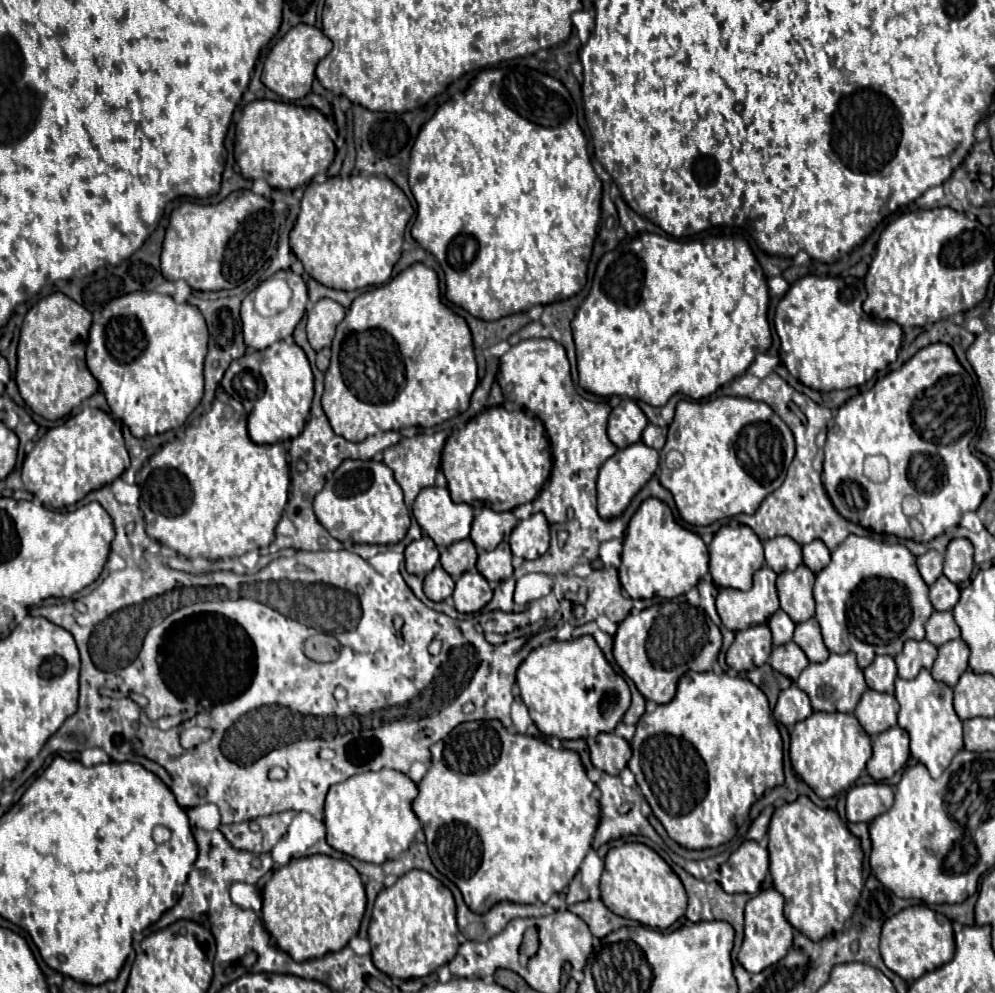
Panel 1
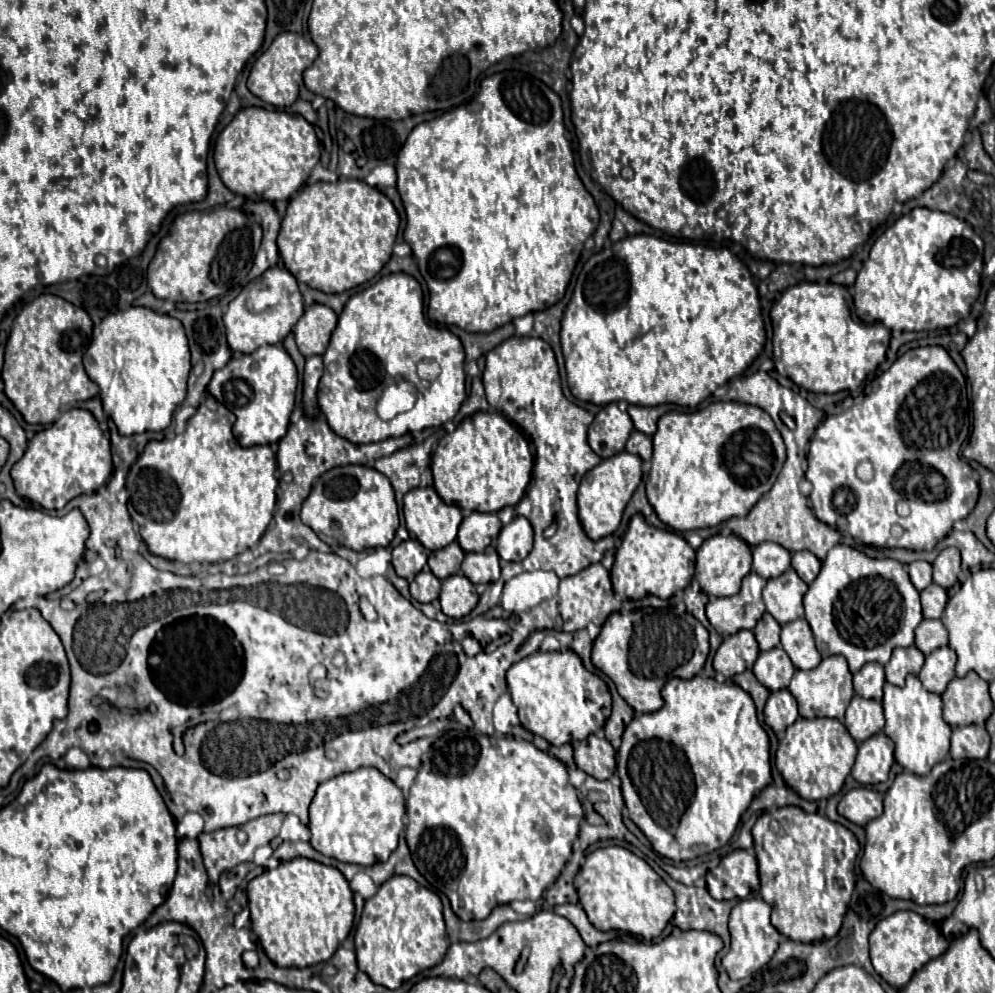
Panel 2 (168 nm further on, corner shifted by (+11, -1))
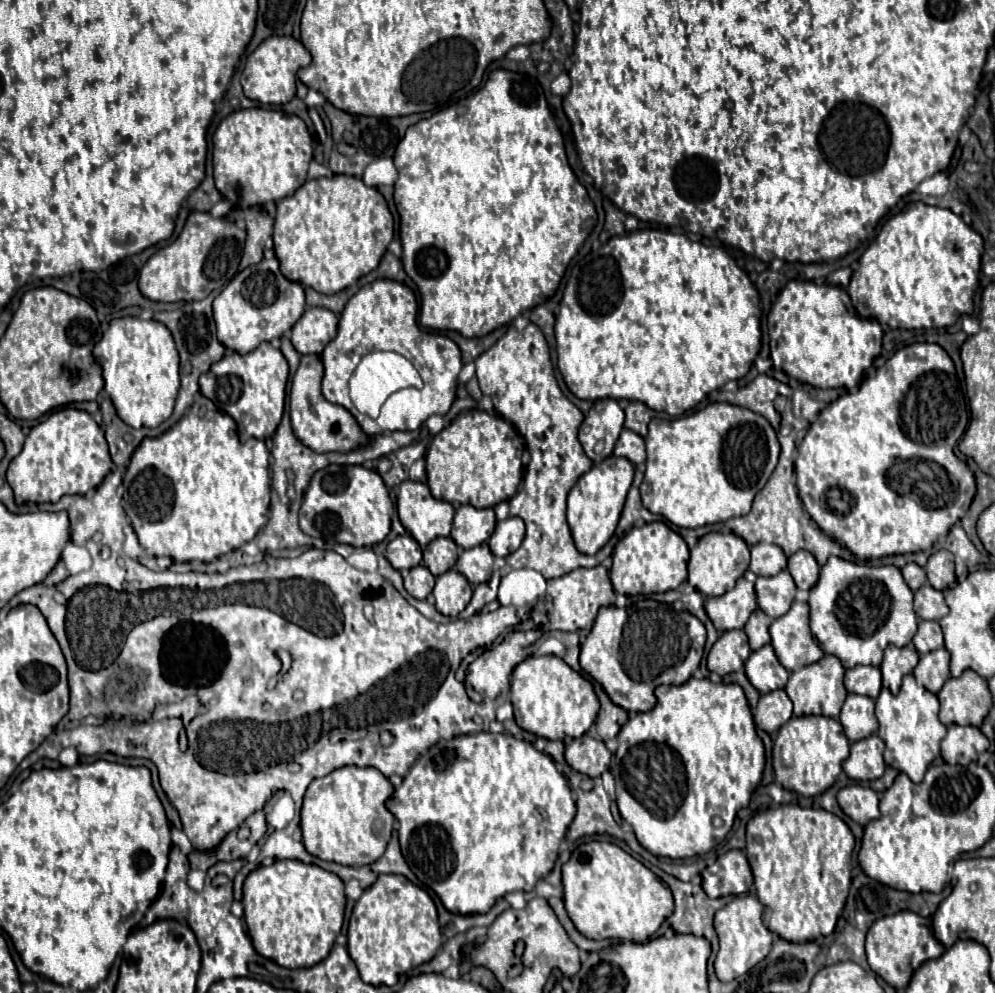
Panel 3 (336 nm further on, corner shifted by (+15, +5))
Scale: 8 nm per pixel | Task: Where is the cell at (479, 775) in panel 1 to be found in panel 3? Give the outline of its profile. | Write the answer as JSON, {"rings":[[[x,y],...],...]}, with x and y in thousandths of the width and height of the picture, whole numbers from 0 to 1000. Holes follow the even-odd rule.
{"rings":[[[481,737],[481,739],[465,739],[455,743],[449,749],[439,749],[435,751],[429,759],[425,759],[419,769],[415,769],[409,777],[409,781],[405,783],[405,790],[401,794],[397,794],[395,802],[389,806],[389,814],[391,818],[399,824],[401,828],[401,848],[403,848],[403,858],[407,862],[407,868],[411,870],[413,878],[429,892],[433,894],[441,906],[445,908],[445,912],[455,918],[455,920],[487,920],[491,918],[491,914],[506,904],[510,898],[534,898],[538,888],[546,882],[550,882],[560,866],[562,860],[562,850],[568,844],[570,832],[574,830],[576,822],[578,822],[578,806],[576,806],[576,798],[570,792],[568,781],[558,773],[556,765],[538,755],[532,747],[528,745],[520,745],[514,739],[493,739],[493,737]]]}

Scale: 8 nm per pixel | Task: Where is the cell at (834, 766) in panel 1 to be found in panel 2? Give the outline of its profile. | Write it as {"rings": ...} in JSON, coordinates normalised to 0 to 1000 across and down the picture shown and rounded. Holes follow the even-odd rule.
{"rings":[[[801,723],[783,747],[779,769],[789,788],[809,806],[825,806],[841,800],[847,794],[851,779],[857,773],[861,747],[851,737],[849,729],[839,723]]]}

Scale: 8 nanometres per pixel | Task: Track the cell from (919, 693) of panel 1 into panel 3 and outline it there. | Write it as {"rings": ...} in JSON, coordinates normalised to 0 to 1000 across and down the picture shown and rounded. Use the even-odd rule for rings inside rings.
{"rings":[[[916,679],[908,683],[908,691],[902,701],[887,693],[881,703],[881,741],[889,747],[889,767],[904,777],[910,777],[918,788],[926,788],[932,771],[944,761],[944,749],[952,733],[944,727],[943,717],[942,701],[924,691]]]}

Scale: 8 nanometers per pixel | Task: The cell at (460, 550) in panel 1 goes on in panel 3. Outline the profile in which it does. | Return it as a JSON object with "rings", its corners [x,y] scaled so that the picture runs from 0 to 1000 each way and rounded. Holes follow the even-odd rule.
{"rings":[[[439,542],[425,554],[425,568],[435,580],[441,580],[457,570],[461,562],[461,550],[453,542]]]}

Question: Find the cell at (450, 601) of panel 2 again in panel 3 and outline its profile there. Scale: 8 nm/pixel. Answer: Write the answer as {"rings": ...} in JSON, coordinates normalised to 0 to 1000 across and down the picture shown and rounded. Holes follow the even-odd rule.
{"rings":[[[457,572],[439,580],[439,590],[435,592],[435,600],[437,596],[439,596],[439,616],[455,622],[461,620],[461,616],[465,616],[475,598],[467,580],[463,580],[463,576],[459,576]]]}

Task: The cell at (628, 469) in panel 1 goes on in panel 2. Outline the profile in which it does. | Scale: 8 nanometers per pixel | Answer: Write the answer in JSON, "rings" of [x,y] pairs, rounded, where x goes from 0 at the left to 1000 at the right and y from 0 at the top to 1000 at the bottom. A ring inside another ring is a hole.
{"rings":[[[624,455],[624,457],[618,457],[616,461],[604,463],[604,467],[600,467],[596,473],[592,473],[586,479],[582,497],[580,497],[580,510],[582,510],[584,528],[594,544],[608,542],[608,540],[616,538],[618,532],[622,530],[626,514],[628,514],[634,497],[638,495],[638,491],[644,485],[644,479],[646,479],[644,467],[646,465],[644,465],[644,461],[640,461],[640,457]]]}

